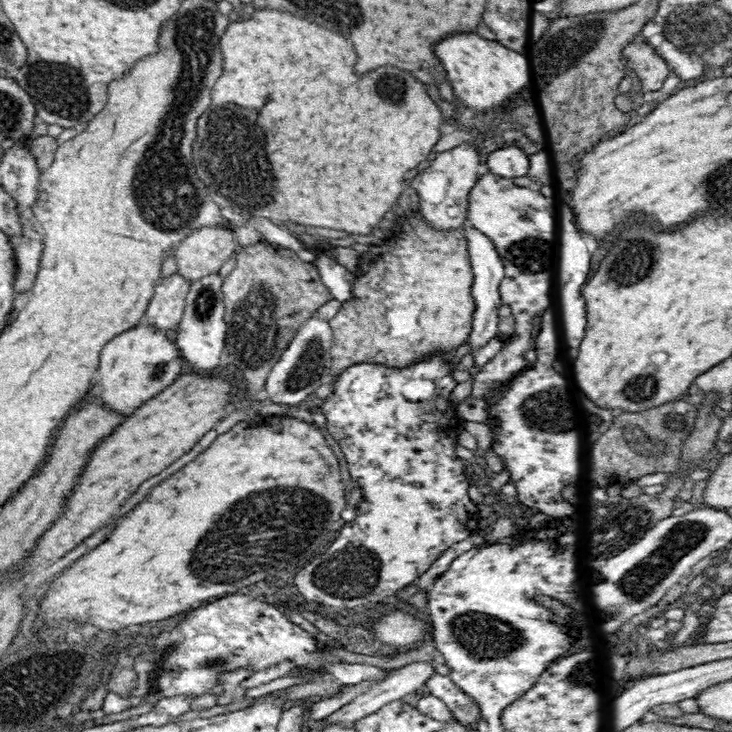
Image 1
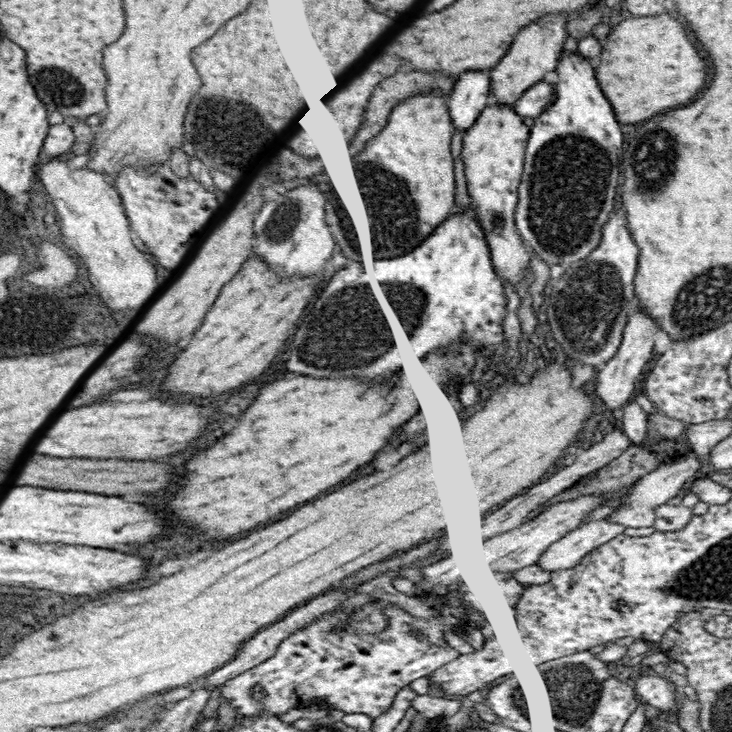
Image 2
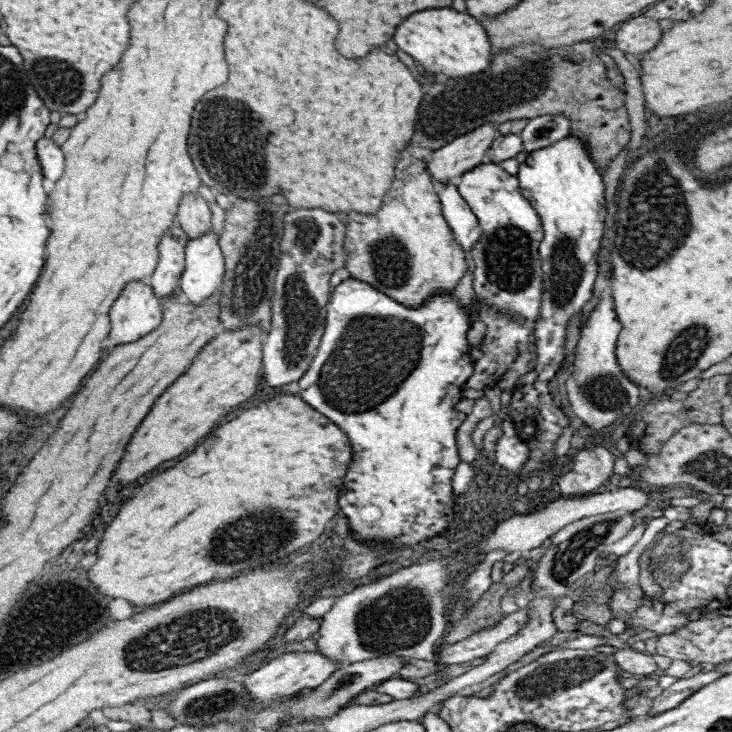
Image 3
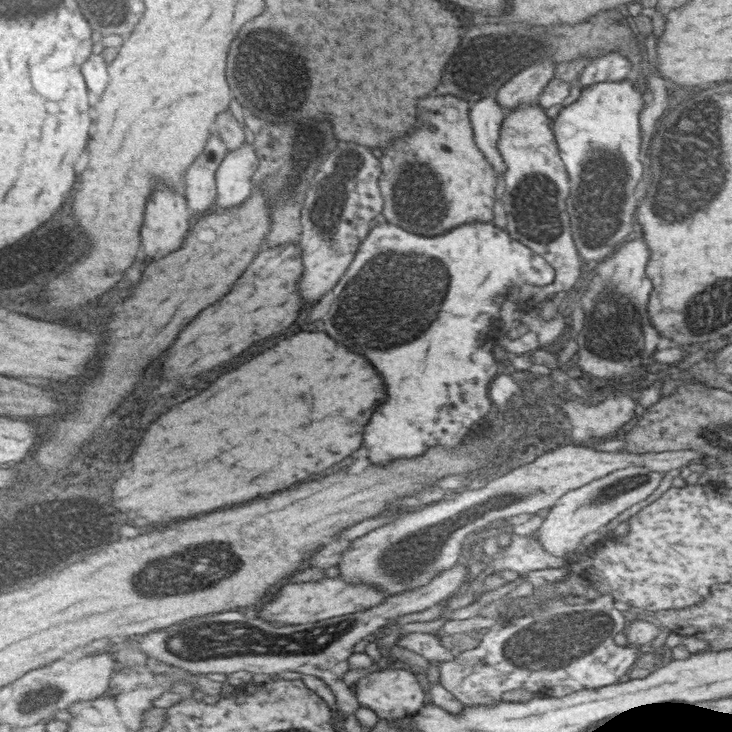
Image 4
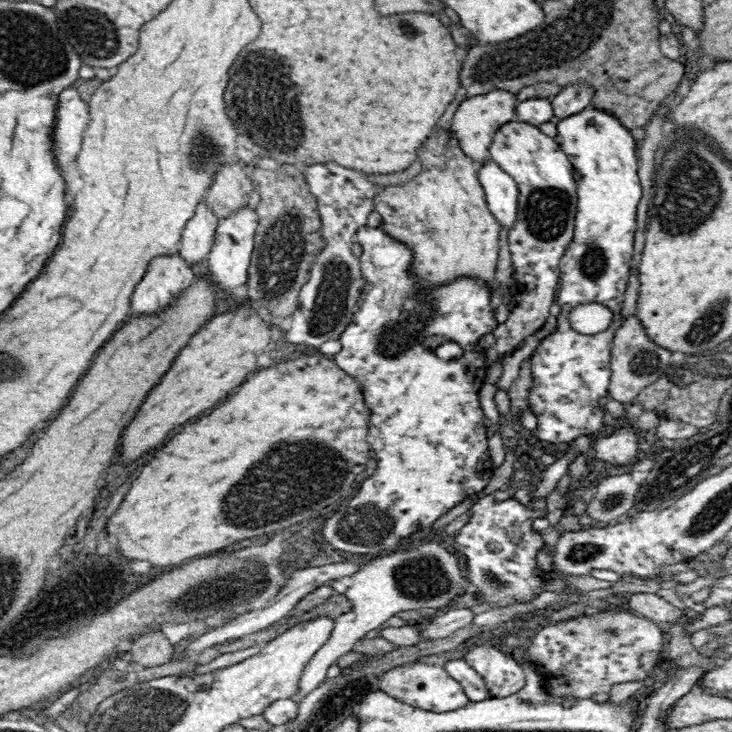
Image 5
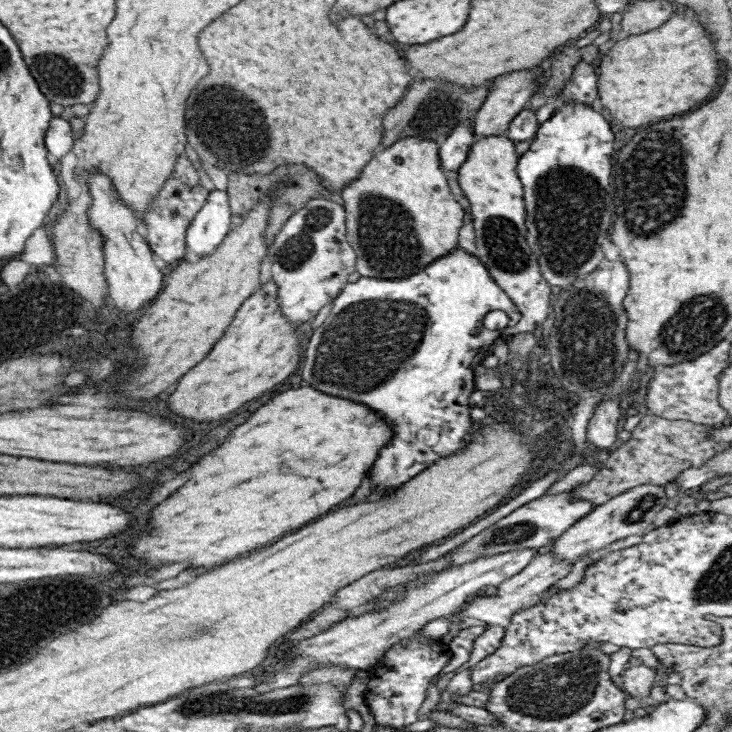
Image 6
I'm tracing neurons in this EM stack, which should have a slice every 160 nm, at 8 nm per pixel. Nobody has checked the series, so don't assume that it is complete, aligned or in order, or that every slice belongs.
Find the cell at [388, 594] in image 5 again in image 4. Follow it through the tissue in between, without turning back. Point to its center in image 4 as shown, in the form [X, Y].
[407, 554]

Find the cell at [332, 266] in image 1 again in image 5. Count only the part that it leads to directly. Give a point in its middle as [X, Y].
[428, 433]

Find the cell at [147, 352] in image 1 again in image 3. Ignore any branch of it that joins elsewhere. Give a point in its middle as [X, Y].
[137, 311]

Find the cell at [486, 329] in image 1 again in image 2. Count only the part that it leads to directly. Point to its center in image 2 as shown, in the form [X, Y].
[470, 95]

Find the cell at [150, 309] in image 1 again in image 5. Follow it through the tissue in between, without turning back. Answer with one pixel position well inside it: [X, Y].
[197, 239]

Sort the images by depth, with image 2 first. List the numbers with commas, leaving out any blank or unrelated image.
2, 6, 4, 3, 5, 1

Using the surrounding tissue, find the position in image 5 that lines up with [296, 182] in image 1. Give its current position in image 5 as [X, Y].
[322, 134]

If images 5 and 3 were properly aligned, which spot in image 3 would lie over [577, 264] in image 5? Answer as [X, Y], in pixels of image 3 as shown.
[543, 311]

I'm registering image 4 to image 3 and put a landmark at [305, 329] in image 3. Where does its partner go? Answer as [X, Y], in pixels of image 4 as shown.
[331, 270]

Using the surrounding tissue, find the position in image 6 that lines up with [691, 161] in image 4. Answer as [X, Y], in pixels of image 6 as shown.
[656, 195]

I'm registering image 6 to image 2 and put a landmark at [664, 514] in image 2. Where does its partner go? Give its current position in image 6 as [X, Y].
[654, 521]

